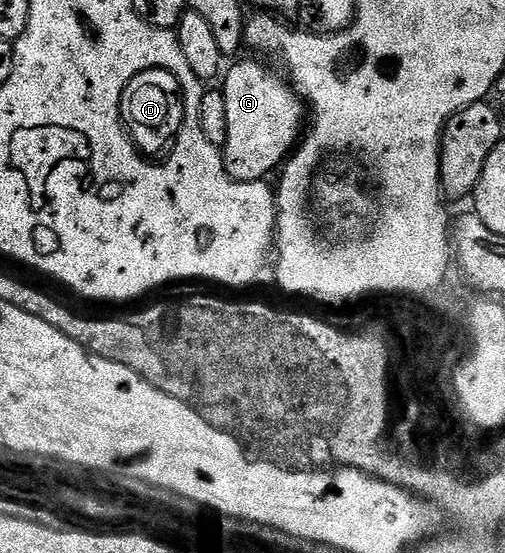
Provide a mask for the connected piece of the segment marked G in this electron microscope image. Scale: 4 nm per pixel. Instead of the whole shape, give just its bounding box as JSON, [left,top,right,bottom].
[222,60,306,181]

